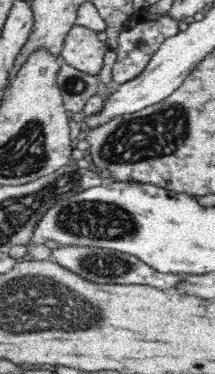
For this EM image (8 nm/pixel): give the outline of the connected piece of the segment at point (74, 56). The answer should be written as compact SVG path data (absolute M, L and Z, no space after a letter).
M75 25L67 33L60 57L62 63L88 75L98 76L102 69L104 53L109 48L106 42L98 39L96 31L81 25Z

